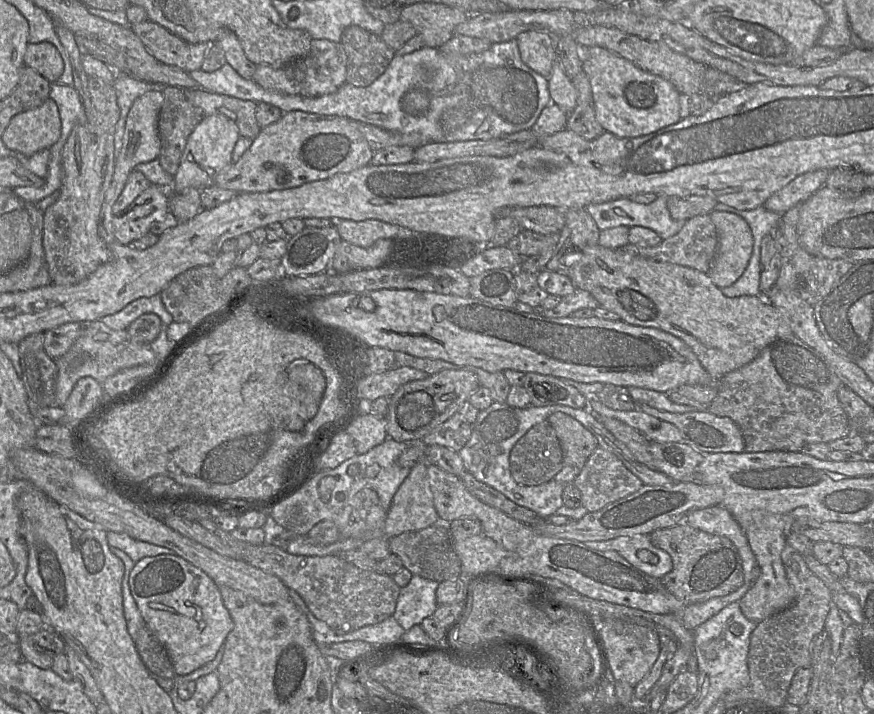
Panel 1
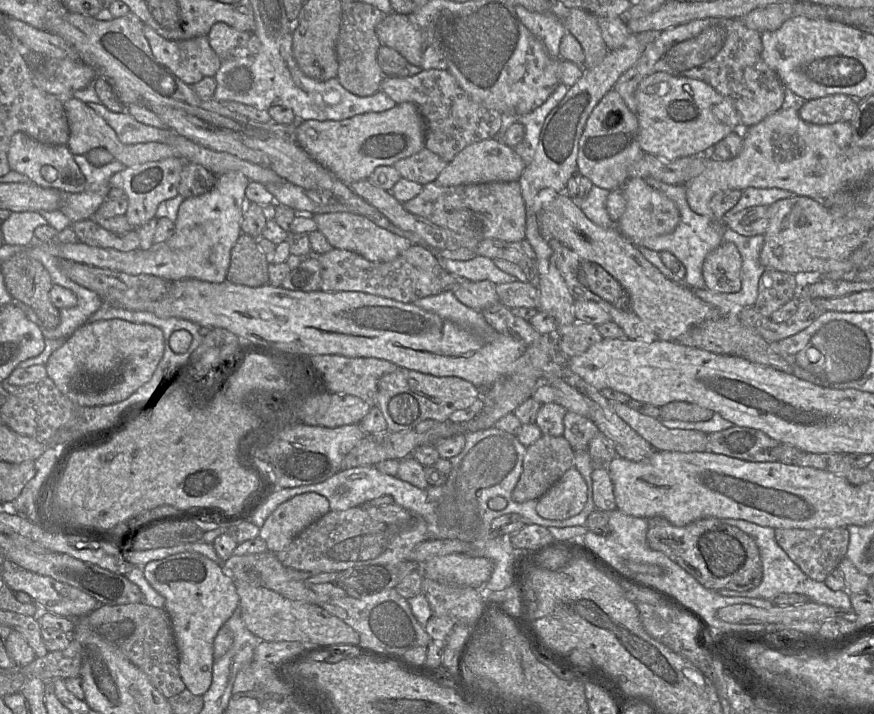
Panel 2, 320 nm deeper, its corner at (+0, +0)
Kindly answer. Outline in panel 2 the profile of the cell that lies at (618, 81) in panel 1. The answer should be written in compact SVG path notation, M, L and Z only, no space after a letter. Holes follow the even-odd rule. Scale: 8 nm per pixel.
M656 72L640 82L635 97L640 147L661 159L708 154L728 134L743 128L734 106L701 80Z

